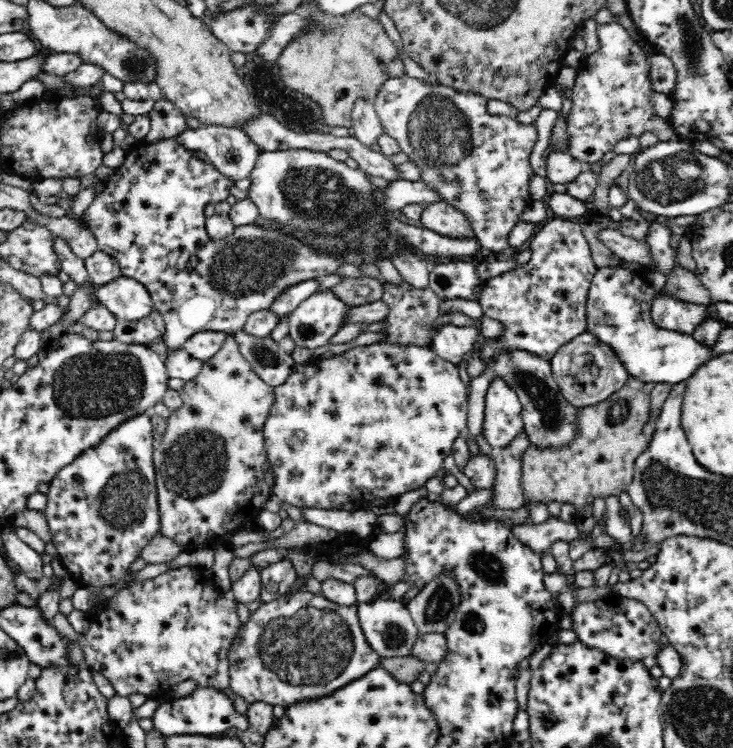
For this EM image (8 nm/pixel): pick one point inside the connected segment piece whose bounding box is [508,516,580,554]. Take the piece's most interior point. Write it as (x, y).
(539, 537)

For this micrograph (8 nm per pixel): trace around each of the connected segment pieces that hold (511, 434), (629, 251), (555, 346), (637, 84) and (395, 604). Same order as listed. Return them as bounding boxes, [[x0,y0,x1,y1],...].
[[481,379,523,447],[597,228,655,269],[478,218,599,364],[564,22,682,163],[357,598,420,658]]

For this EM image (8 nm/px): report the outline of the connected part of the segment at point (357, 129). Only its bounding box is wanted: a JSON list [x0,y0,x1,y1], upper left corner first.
[352,99,384,147]

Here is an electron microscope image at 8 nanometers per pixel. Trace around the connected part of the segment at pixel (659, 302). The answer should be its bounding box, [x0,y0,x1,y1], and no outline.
[648,271,715,336]

